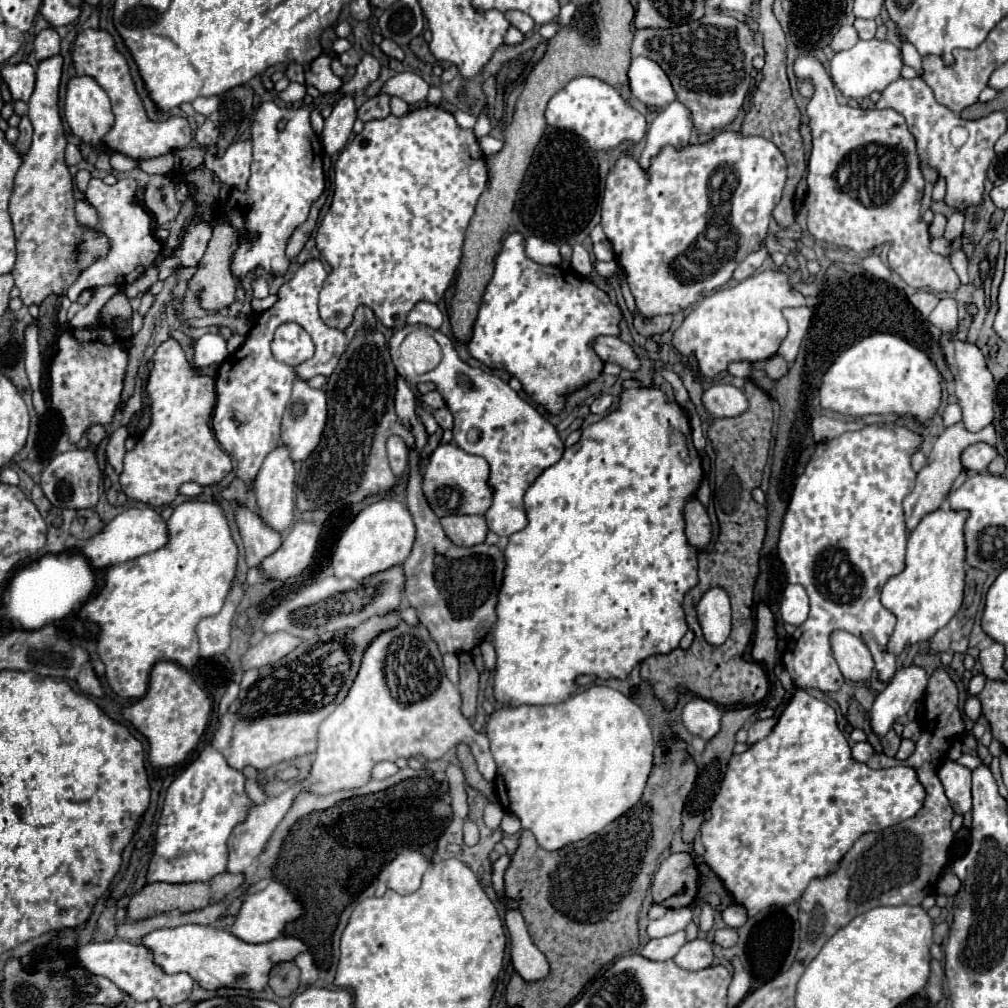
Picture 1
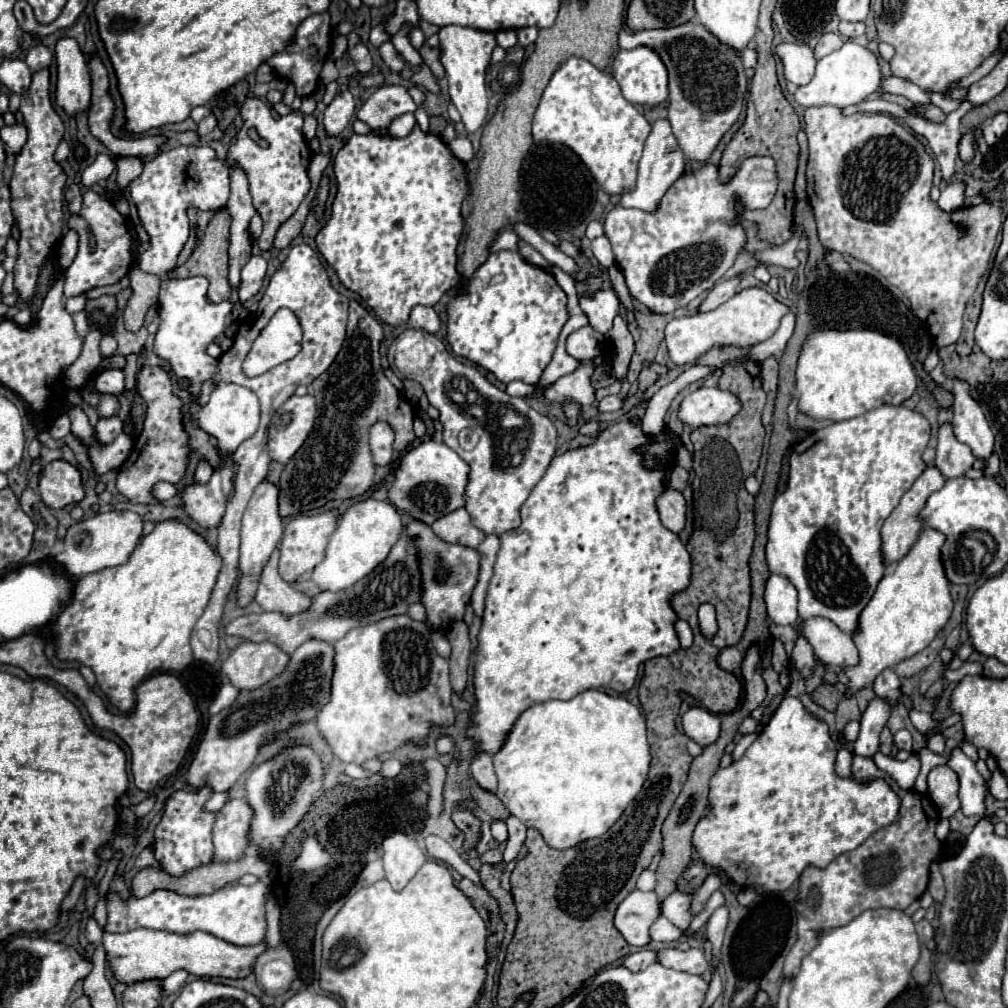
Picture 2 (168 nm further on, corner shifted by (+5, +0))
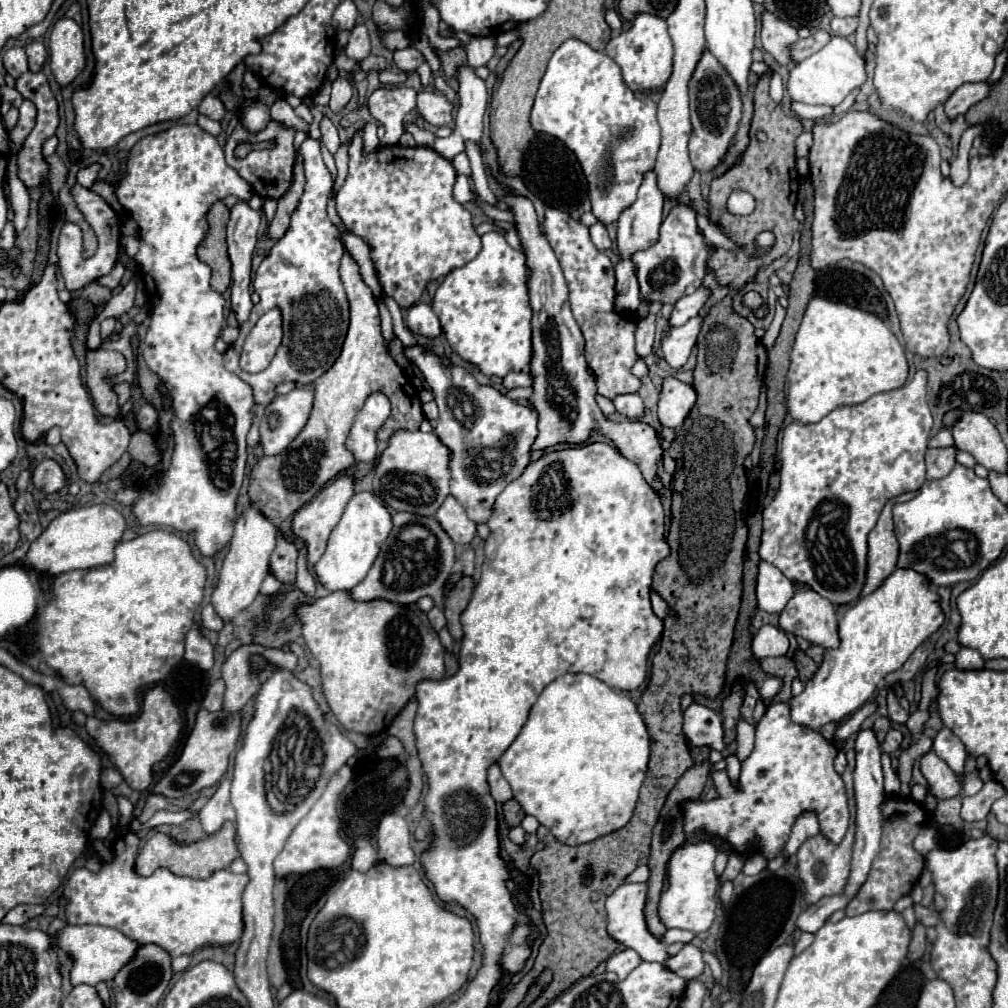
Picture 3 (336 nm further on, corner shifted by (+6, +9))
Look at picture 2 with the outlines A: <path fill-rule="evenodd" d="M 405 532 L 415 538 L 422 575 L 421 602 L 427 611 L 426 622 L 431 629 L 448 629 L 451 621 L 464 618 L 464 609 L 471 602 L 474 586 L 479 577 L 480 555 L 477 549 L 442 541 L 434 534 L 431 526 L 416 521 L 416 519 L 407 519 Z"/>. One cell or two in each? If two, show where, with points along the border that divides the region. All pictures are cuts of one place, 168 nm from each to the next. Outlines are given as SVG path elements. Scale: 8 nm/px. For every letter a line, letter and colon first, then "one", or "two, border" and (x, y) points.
A: one

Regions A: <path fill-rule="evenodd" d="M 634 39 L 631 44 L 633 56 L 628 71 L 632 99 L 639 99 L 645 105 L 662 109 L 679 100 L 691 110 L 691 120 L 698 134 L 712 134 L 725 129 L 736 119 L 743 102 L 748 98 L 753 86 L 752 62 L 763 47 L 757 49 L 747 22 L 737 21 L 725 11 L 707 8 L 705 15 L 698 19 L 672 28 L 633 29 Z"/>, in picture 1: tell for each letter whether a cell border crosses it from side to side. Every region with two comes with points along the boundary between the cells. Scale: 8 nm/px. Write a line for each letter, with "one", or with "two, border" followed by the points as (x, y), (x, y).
A: two, border (633, 57), (640, 55), (650, 58), (670, 80), (670, 85), (674, 90), (676, 99)

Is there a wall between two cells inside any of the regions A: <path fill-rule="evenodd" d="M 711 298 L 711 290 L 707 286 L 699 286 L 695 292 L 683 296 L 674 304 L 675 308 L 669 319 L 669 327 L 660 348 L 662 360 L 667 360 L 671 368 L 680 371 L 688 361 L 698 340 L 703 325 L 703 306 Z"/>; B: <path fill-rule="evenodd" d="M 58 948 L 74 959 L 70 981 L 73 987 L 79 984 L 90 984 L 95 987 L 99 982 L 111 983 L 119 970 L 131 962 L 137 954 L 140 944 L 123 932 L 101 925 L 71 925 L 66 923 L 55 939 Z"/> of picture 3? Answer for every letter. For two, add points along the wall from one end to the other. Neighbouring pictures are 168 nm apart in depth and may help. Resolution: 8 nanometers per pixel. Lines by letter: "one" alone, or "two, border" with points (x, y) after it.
A: two, border (702, 314), (694, 315), (680, 325), (669, 326)
B: one

